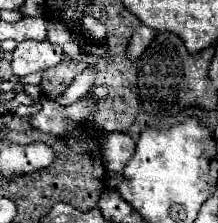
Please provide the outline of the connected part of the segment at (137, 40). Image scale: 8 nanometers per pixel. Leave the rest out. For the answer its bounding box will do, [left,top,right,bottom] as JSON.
[128,24,154,58]

